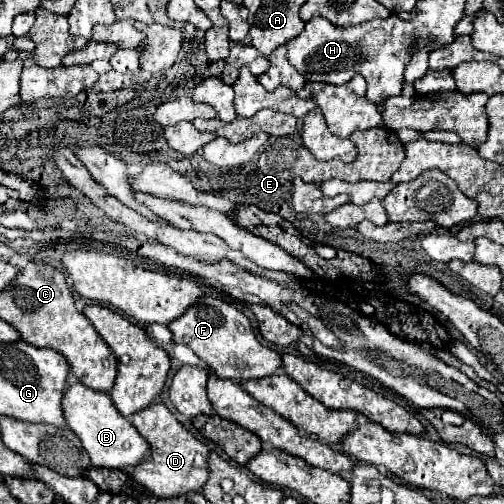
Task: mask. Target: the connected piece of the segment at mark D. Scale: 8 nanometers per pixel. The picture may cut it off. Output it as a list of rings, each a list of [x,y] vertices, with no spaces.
[[[151,403],[133,415],[133,425],[151,445],[151,457],[135,467],[133,477],[161,499],[203,491],[209,479],[209,447],[187,431],[163,403]]]

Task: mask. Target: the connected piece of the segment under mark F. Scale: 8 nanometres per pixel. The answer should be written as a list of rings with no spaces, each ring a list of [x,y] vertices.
[[[205,295],[203,301],[197,301],[195,307],[187,309],[183,317],[171,321],[169,329],[173,333],[175,343],[187,345],[221,379],[231,379],[235,383],[263,379],[275,375],[283,367],[281,353],[259,343],[245,313],[221,299]]]

